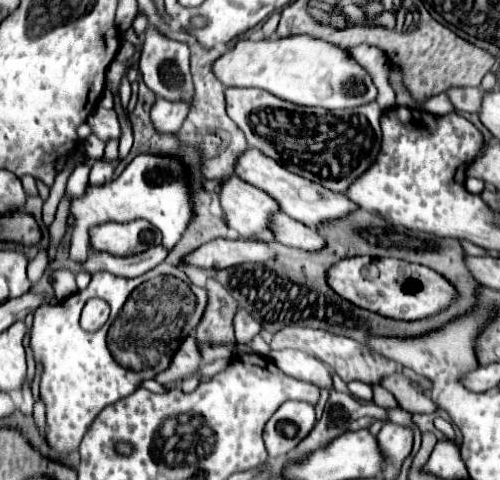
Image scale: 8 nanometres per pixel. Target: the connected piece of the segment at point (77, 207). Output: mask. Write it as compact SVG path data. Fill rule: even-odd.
M140 153L136 155L128 167L122 171L118 179L106 183L102 187L88 187L86 195L72 201L72 215L76 217L74 233L72 233L72 247L70 247L70 261L78 263L86 257L86 235L88 229L108 221L134 221L134 219L148 219L154 227L158 227L164 235L164 247L168 251L182 239L188 225L194 221L194 193L190 187L190 169L174 155L162 153Z

